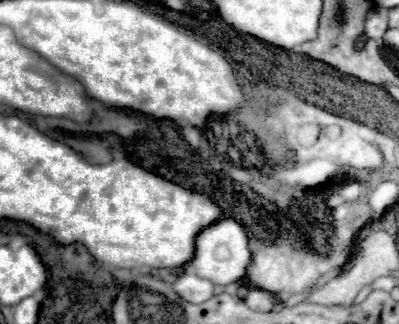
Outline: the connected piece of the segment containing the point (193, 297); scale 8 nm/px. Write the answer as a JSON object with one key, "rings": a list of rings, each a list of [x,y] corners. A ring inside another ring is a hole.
{"rings":[[[180,275],[172,285],[176,293],[188,303],[204,303],[214,295],[214,283],[198,275]]]}

